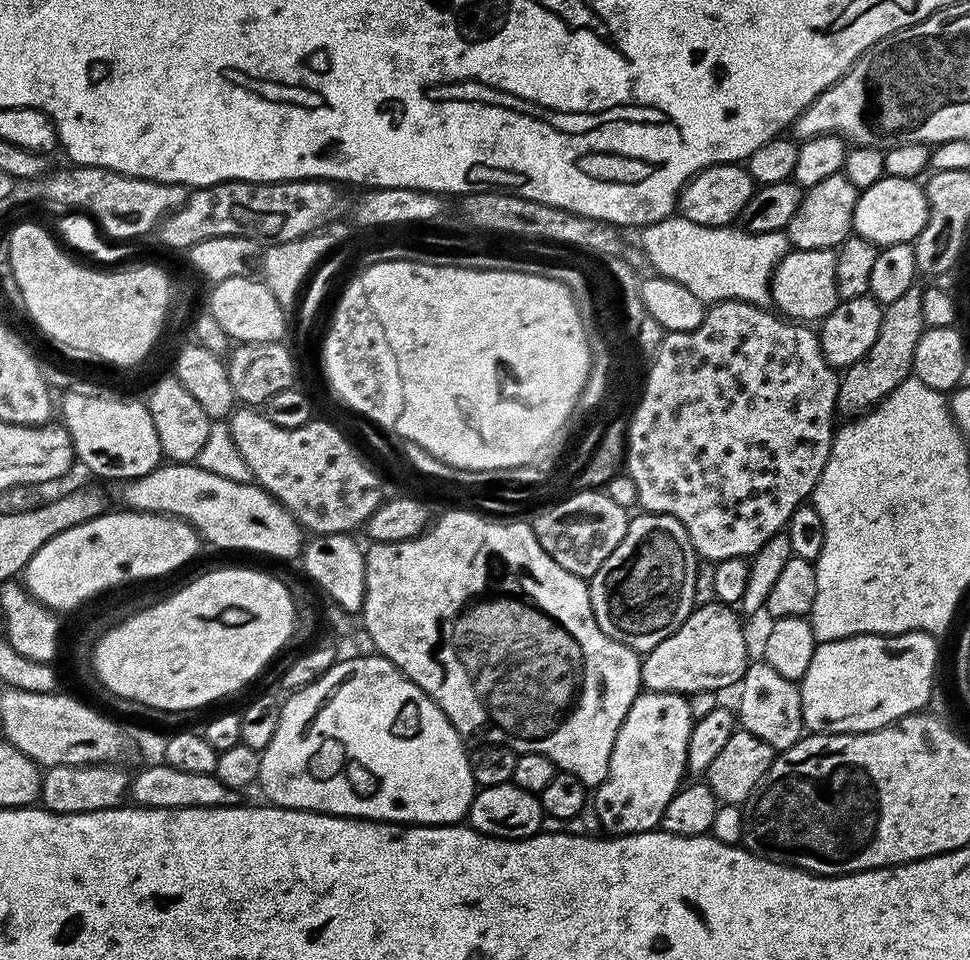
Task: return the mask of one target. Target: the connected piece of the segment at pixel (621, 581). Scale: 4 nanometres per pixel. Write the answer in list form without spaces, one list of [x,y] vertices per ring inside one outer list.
[[[640,512],[628,521],[626,538],[588,585],[594,618],[604,633],[638,654],[650,651],[662,638],[670,638],[694,607],[694,582],[698,557],[682,522],[672,515]]]

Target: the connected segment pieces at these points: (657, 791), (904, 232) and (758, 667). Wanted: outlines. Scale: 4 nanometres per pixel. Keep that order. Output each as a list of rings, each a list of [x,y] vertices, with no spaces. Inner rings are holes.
[[[644,690],[634,698],[618,730],[618,738],[614,738],[610,770],[606,770],[606,778],[594,789],[590,800],[605,833],[628,837],[659,829],[670,798],[674,798],[686,780],[687,747],[693,723],[688,697],[679,692]]]
[[[885,175],[874,186],[863,189],[856,197],[852,231],[871,244],[907,244],[915,241],[928,221],[925,189],[915,179]]]
[[[752,662],[749,663],[744,679],[738,685],[738,691],[740,691],[738,724],[743,731],[762,738],[762,742],[770,742],[770,746],[775,748],[777,753],[785,752],[805,735],[802,698],[797,681],[782,678],[782,674],[774,670],[774,666]]]

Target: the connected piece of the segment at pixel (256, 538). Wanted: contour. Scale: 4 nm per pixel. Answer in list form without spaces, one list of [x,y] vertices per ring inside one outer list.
[[[171,462],[161,463],[153,472],[145,476],[139,476],[137,480],[127,481],[123,485],[124,488],[124,504],[125,509],[133,512],[159,512],[161,516],[175,516],[178,520],[183,520],[185,524],[189,524],[195,532],[200,535],[201,541],[205,545],[213,544],[216,548],[241,548],[244,552],[265,552],[268,556],[281,556],[282,559],[288,560],[291,556],[299,557],[302,552],[302,545],[305,543],[306,536],[302,531],[296,519],[287,512],[287,510],[280,505],[277,500],[268,492],[265,492],[259,484],[255,482],[245,482],[244,480],[231,480],[230,478],[222,478],[218,474],[214,474],[210,470],[201,468],[199,463],[176,464]]]

